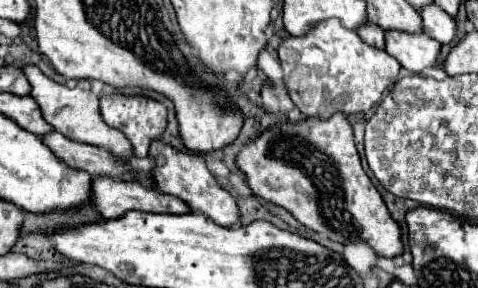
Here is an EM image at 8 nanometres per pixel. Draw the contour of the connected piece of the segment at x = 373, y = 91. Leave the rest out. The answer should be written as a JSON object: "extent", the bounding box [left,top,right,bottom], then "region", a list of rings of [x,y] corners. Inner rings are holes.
{"extent":[278,20,400,118],"region":[[[330,20],[324,22],[322,26],[316,26],[314,32],[306,34],[306,36],[288,36],[278,50],[282,68],[284,68],[284,86],[288,90],[288,96],[292,98],[292,102],[306,114],[306,116],[314,116],[314,118],[330,118],[336,112],[342,114],[362,114],[368,112],[374,104],[380,102],[382,94],[386,88],[390,88],[400,72],[400,64],[396,58],[392,58],[388,52],[378,50],[368,46],[366,42],[360,40],[360,36],[352,30],[346,30],[342,26],[342,22],[338,20]]]}

